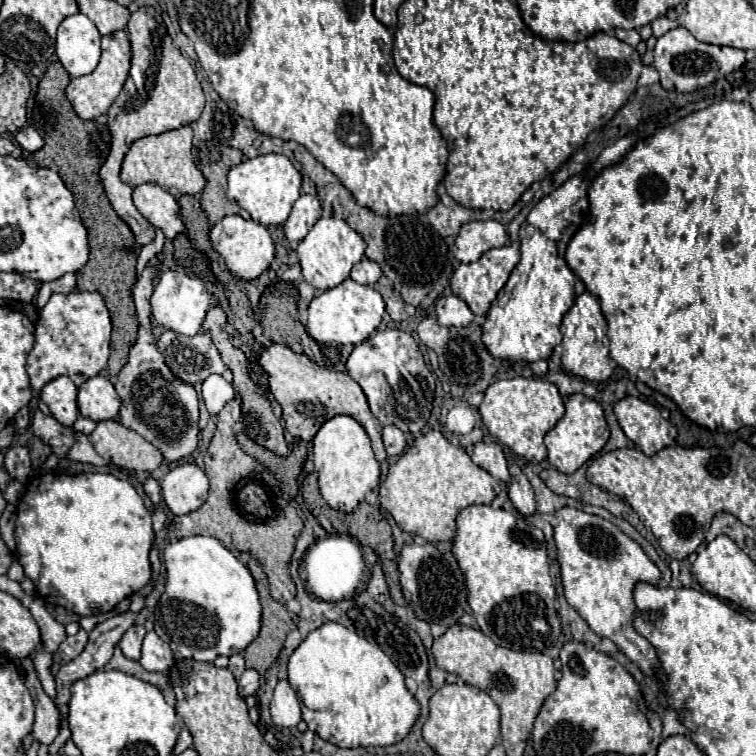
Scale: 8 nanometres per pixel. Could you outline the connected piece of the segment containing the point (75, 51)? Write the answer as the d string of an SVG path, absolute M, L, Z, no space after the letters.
M85 14L67 16L57 32L55 54L71 78L91 74L101 56L101 34Z

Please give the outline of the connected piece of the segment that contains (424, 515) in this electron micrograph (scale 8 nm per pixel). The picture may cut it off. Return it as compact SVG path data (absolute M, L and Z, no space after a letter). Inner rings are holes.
M429 430L417 436L413 446L389 468L379 496L381 506L403 532L421 536L427 542L445 542L455 538L459 512L471 504L491 504L497 490L493 476L473 464L461 446L451 444L437 430Z

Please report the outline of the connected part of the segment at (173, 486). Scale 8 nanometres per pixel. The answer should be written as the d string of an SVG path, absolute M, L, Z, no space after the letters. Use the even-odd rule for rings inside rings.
M197 464L175 466L161 482L163 500L173 514L189 514L197 510L209 492L209 480Z

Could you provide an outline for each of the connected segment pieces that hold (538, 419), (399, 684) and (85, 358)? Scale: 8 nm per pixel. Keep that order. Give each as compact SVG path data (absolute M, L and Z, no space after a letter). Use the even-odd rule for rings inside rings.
M515 376L509 380L497 380L489 384L489 388L485 390L485 398L479 406L479 414L491 436L495 436L507 448L511 448L517 456L523 456L529 462L539 464L547 456L543 436L565 414L565 406L553 382L539 376Z
M325 622L295 648L289 658L289 684L301 698L302 719L308 728L339 748L397 744L409 734L419 718L419 702L407 690L405 678L399 668L385 656L385 652L377 644L367 642L365 638L357 636L337 622Z
M71 292L71 294L55 294L39 312L39 322L35 328L35 348L27 358L27 374L31 378L31 386L35 392L59 378L67 376L77 386L85 380L97 376L109 358L109 342L111 342L111 318L107 306L97 292Z

